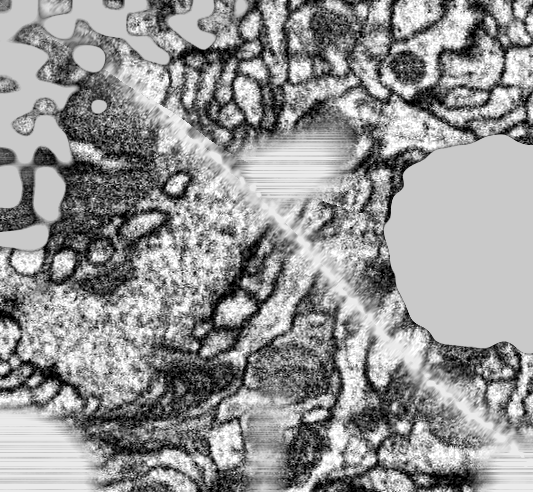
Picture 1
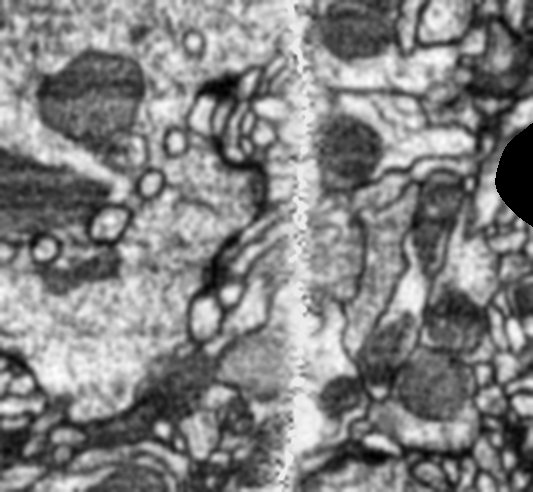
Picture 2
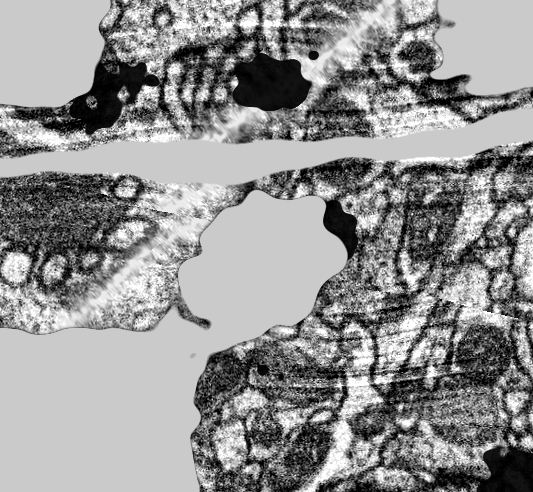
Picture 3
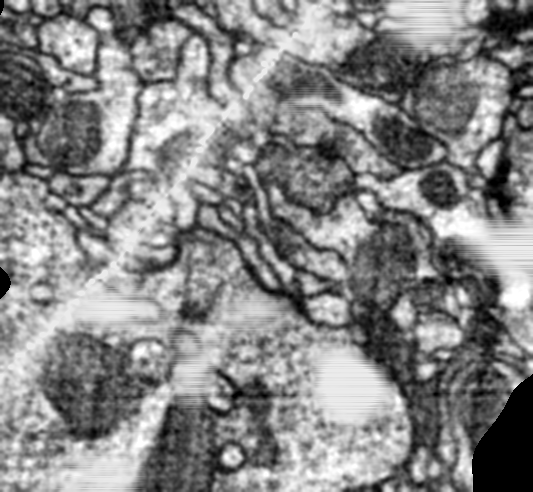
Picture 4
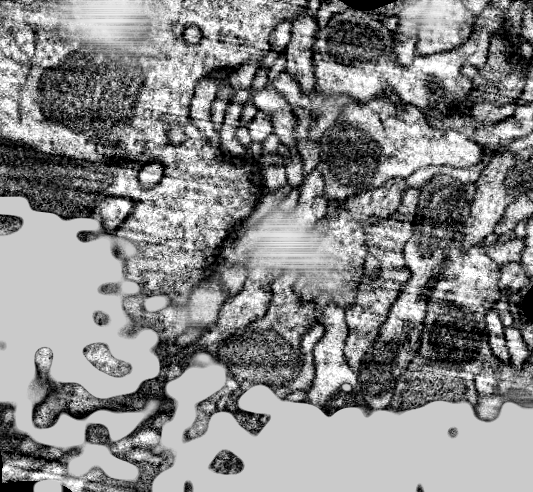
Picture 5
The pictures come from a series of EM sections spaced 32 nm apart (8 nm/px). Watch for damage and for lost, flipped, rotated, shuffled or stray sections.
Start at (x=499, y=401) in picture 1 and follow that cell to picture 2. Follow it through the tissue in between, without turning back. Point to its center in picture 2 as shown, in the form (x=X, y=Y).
(x=484, y=372)

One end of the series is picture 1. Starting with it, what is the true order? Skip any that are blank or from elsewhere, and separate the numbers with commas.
1, 3, 5, 2, 4

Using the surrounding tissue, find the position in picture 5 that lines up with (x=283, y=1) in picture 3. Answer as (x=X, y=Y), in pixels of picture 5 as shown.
(x=311, y=15)

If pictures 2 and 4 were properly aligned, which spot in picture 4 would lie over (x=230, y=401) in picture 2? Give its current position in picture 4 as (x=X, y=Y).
(x=410, y=297)

